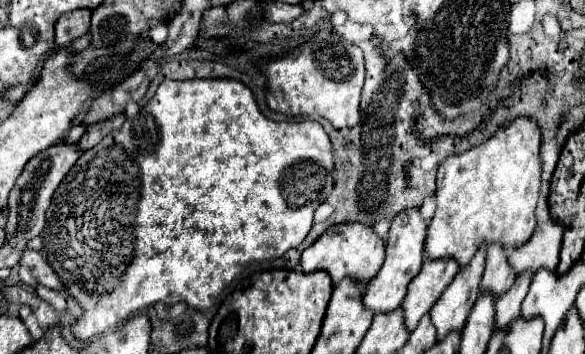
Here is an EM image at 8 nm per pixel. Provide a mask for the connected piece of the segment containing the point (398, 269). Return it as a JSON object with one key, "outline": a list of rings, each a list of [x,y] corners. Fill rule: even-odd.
{"outline":[[[419,207],[405,209],[405,211],[395,215],[395,219],[391,223],[391,229],[389,229],[389,237],[387,237],[385,263],[379,269],[379,273],[365,287],[363,303],[367,305],[367,309],[371,309],[373,313],[389,313],[389,311],[397,309],[403,303],[403,297],[407,293],[407,285],[419,273],[421,263],[423,263],[425,235],[427,235],[427,223],[421,215]]]}

